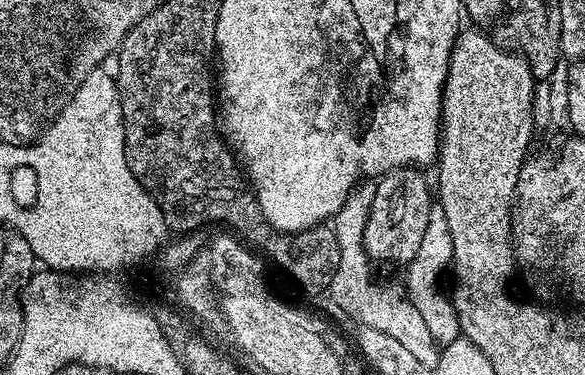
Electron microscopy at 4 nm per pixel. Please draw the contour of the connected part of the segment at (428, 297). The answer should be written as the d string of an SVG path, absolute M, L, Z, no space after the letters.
M437 202L432 205L430 210L428 227L425 228L425 235L421 239L420 247L417 248L417 254L407 264L407 290L405 292L414 307L417 308L417 312L421 313L421 318L436 345L442 347L448 346L462 335L454 301L448 295L447 297L443 296L436 283L443 268L450 265L451 256L451 237L445 212Z

